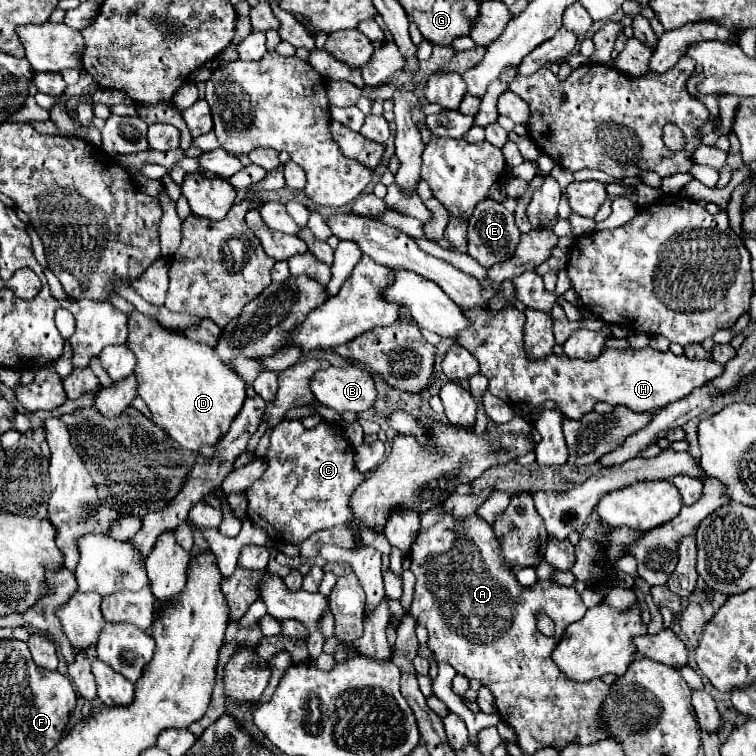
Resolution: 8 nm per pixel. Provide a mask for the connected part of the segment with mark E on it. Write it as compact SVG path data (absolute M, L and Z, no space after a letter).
M483 200L475 206L475 212L469 218L469 230L467 230L467 248L469 254L485 268L499 264L513 256L515 246L519 242L519 228L515 226L515 216L503 208L503 204L493 200Z

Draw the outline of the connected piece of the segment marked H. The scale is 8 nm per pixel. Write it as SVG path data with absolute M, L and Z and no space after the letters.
M471 308L467 310L467 316L471 318L473 326L459 332L455 338L457 344L465 346L477 360L479 360L479 372L489 378L489 392L497 398L501 398L507 404L535 404L541 406L545 402L557 404L567 418L581 418L583 414L591 412L595 402L609 402L613 406L623 404L629 406L635 412L649 412L655 414L659 408L665 408L667 404L691 394L695 388L701 388L709 384L711 380L719 378L723 374L723 364L715 364L715 360L691 360L685 354L675 356L673 352L657 352L653 348L643 348L643 350L613 350L605 348L597 360L579 360L579 358L569 358L565 354L555 356L549 354L547 358L541 360L529 360L523 352L523 324L525 324L525 314L519 312L517 308L503 308L499 312L487 312L481 308Z

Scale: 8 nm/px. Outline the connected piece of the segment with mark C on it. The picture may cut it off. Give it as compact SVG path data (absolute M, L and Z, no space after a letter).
M283 420L271 432L271 444L267 450L269 466L265 474L245 492L249 500L247 514L251 522L263 528L271 540L297 546L323 528L333 528L337 524L351 522L351 494L365 480L365 476L355 470L353 456L355 450L337 424L319 422L315 428L307 430L303 428L301 420Z

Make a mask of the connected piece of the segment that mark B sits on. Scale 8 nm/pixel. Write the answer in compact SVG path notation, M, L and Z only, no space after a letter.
M361 366L319 370L311 380L311 392L327 406L341 412L365 412L375 404L377 390L373 376Z

